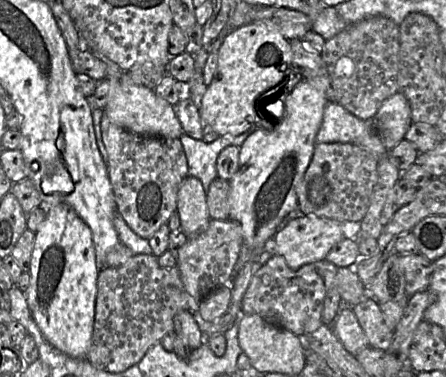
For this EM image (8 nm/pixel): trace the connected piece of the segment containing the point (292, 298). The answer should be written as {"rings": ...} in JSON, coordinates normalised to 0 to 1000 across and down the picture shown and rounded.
{"rings":[[[612,674],[565,729],[543,793],[540,833],[576,833],[664,891],[706,878],[724,857],[720,833],[733,775],[751,759],[758,708],[731,687],[652,714],[639,687]]]}

